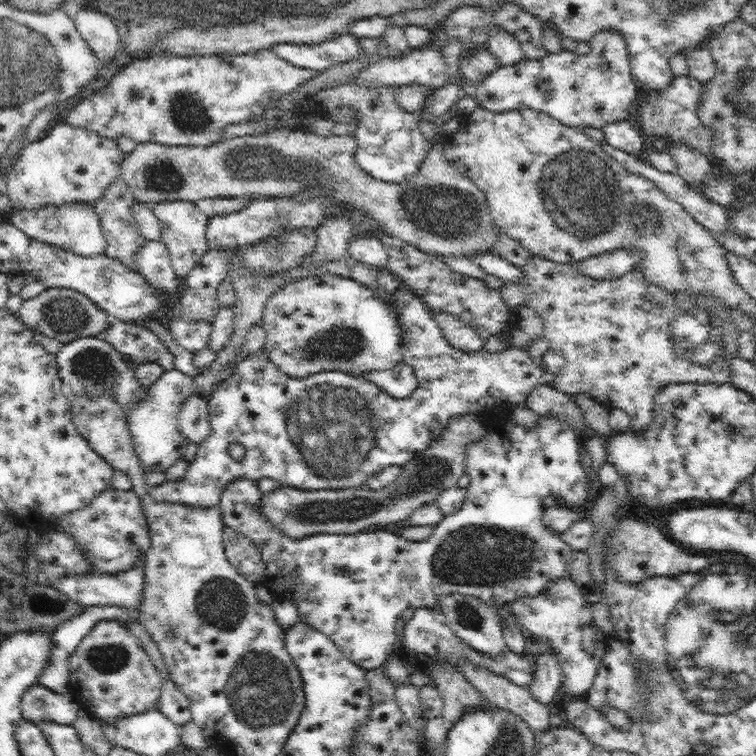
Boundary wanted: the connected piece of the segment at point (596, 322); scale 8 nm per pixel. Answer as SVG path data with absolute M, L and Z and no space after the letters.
M531 255L525 266L522 266L524 280L520 284L505 282L500 288L502 299L507 306L526 305L534 309L543 320L542 338L530 340L528 349L532 360L542 367L542 356L548 349L564 355L564 368L556 375L552 384L560 391L575 395L578 392L595 398L607 409L620 408L630 418L630 431L644 432L650 422L657 418L656 394L670 384L692 382L694 384L715 383L718 386L732 383L730 362L738 351L738 329L732 323L729 314L722 316L722 354L716 356L710 364L698 364L678 356L670 342L670 323L678 312L676 300L688 298L687 293L670 293L664 287L651 284L642 270L634 268L631 272L616 279L597 280L580 273L580 263L570 261L557 263L536 255Z

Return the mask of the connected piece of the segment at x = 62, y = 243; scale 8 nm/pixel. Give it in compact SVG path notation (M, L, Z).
M72 202L60 206L44 206L40 210L15 209L8 221L33 240L39 240L64 250L69 250L78 256L96 256L105 254L107 242L101 231L100 220L96 210L86 202Z

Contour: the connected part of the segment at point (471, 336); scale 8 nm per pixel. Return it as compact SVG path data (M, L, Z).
M448 312L438 313L436 319L444 337L454 348L467 352L483 350L485 341L464 319Z

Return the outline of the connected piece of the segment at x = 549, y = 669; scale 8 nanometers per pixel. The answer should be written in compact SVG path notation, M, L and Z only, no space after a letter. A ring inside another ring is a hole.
M553 652L532 658L536 667L535 682L528 687L534 698L544 704L551 702L562 687L562 669Z

